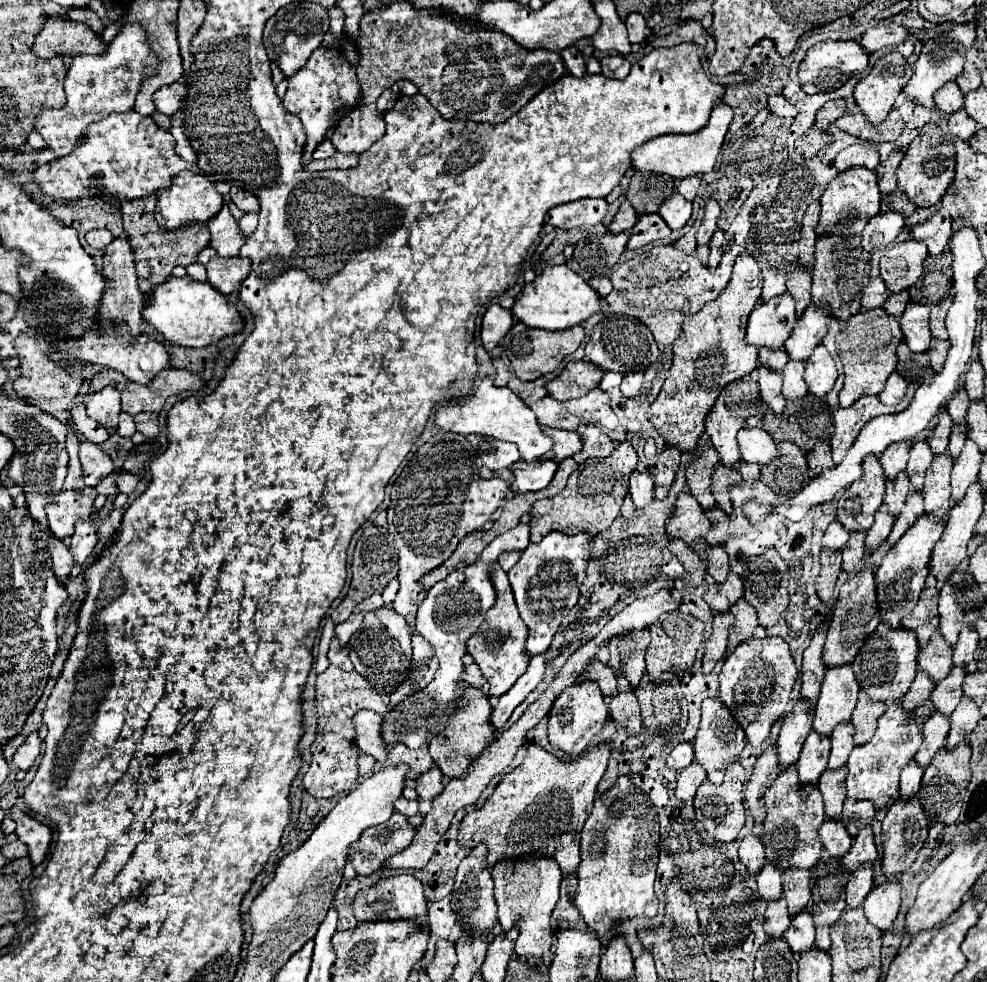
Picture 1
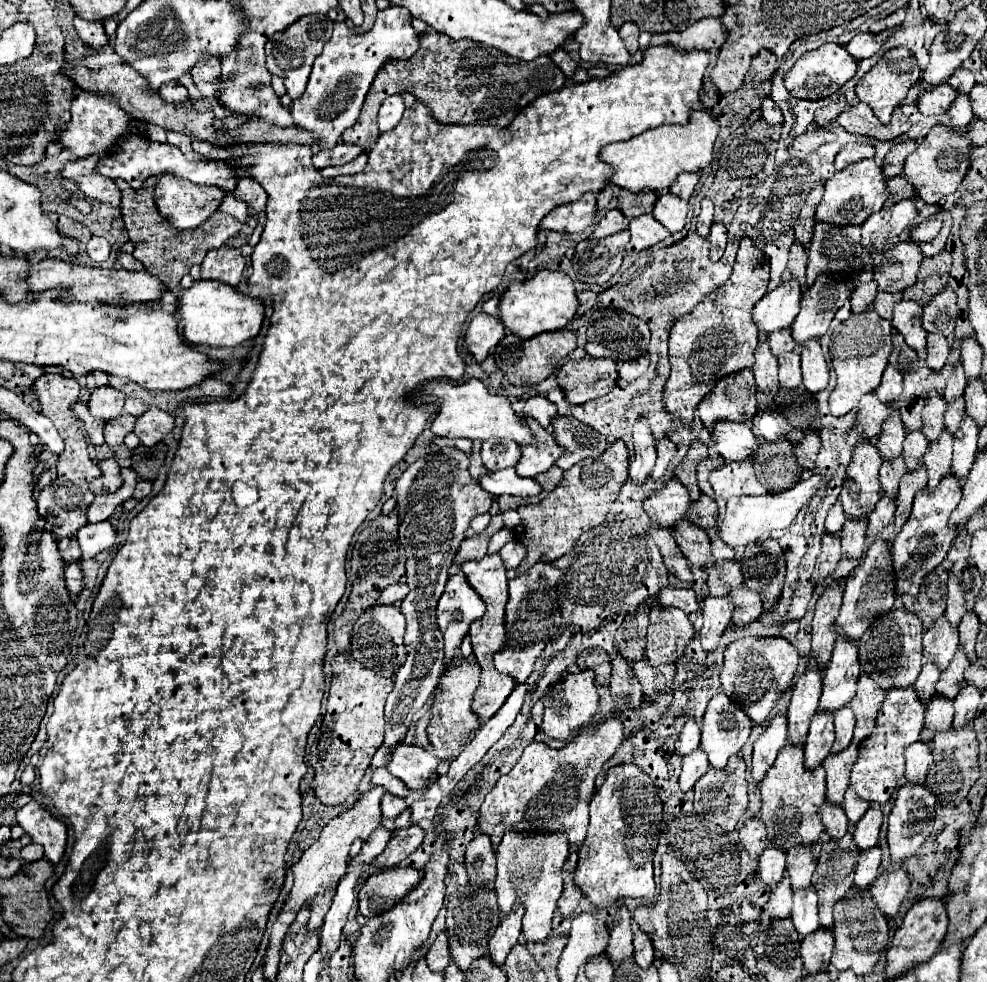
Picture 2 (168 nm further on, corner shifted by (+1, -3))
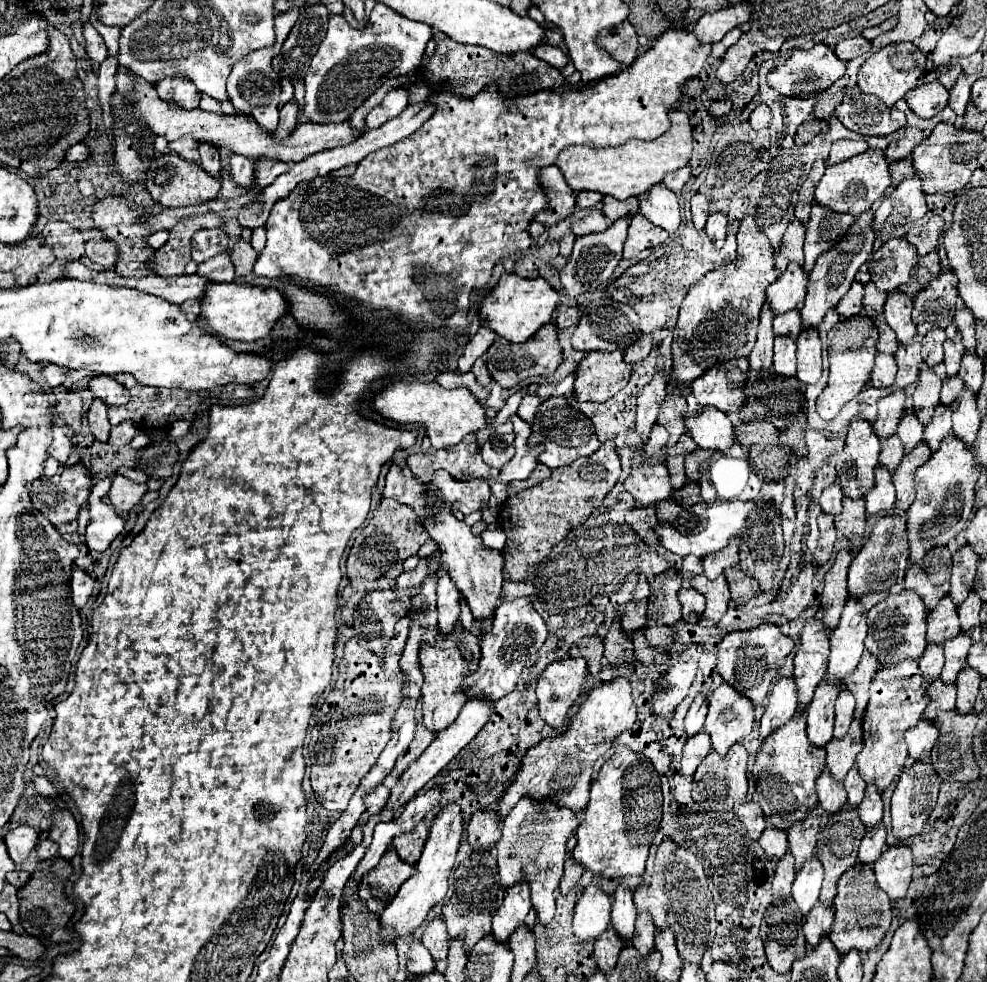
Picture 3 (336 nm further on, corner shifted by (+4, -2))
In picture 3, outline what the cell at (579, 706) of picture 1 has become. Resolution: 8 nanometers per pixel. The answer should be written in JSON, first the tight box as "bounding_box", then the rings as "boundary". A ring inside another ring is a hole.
{"bounding_box":[537,659,587,729],"boundary":[[[565,659],[549,665],[537,681],[537,699],[541,719],[561,729],[567,719],[569,707],[579,699],[583,681],[587,677],[585,659]]]}

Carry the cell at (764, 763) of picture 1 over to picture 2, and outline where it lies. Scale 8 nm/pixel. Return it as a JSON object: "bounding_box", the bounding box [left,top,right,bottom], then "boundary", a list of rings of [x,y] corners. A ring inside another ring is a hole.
{"bounding_box":[752,712,788,782],"boundary":[[[778,712],[766,726],[764,734],[754,742],[752,754],[752,778],[760,782],[764,772],[774,764],[778,750],[788,740],[788,718],[786,712]]]}

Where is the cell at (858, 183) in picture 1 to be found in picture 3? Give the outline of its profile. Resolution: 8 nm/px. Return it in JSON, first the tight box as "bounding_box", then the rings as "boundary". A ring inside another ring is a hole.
{"bounding_box":[815,149,891,215],"boundary":[[[869,149],[861,155],[855,155],[853,159],[847,159],[845,163],[839,165],[829,165],[825,169],[825,175],[821,183],[815,189],[815,203],[821,207],[827,207],[837,213],[851,213],[851,215],[861,215],[873,207],[873,203],[889,189],[891,179],[889,179],[889,165],[879,149]]]}

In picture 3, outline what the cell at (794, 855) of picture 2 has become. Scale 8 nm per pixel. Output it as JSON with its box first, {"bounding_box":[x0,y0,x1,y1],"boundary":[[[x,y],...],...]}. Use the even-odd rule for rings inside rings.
{"bounding_box":[789,811,821,871],"boundary":[[[813,811],[809,813],[807,819],[803,819],[801,823],[795,823],[789,829],[789,853],[795,857],[795,871],[801,869],[801,863],[805,863],[805,859],[813,857],[815,851],[815,843],[817,843],[817,829],[819,829],[819,815],[821,811]]]}

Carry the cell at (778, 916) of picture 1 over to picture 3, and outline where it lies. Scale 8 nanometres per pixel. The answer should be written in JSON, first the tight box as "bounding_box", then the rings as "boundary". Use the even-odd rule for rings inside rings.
{"bounding_box":[773,853,795,899],"boundary":[[[787,853],[779,863],[773,879],[773,895],[777,899],[789,897],[791,895],[791,885],[795,879],[795,869],[793,869],[793,857]]]}

